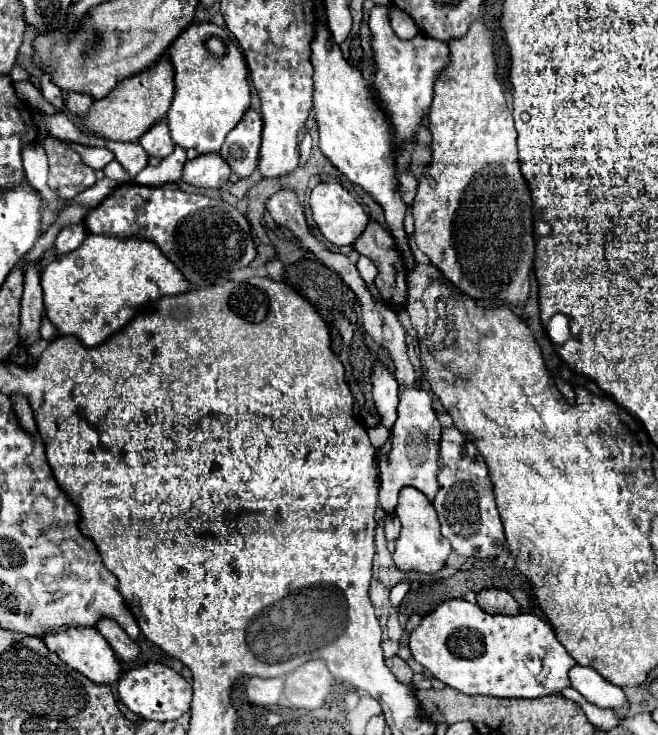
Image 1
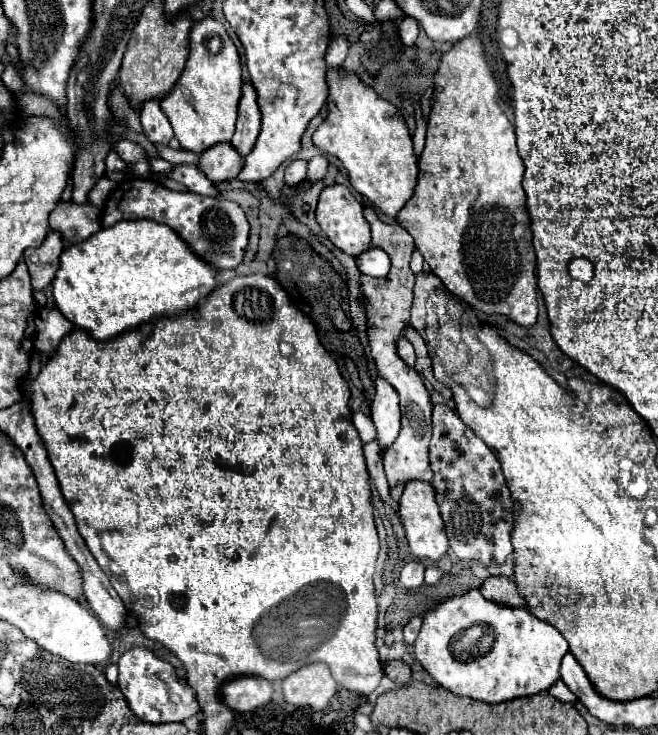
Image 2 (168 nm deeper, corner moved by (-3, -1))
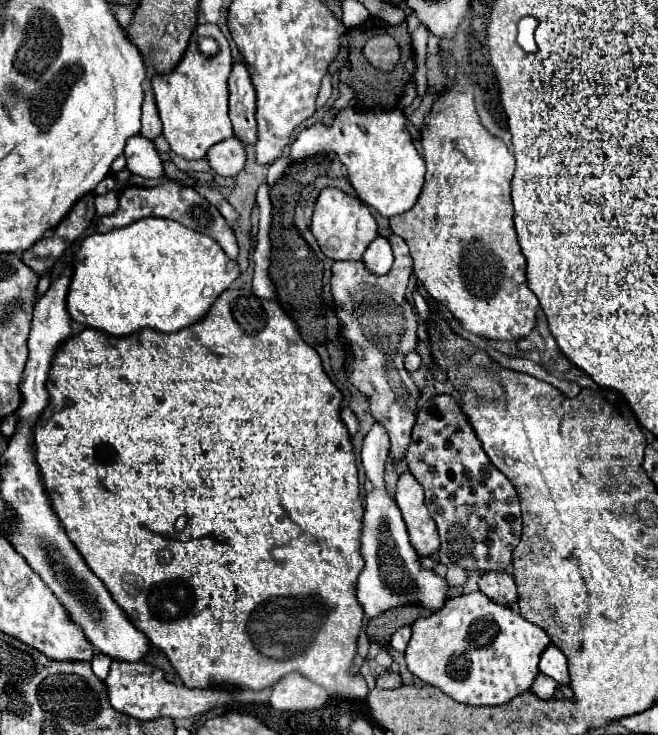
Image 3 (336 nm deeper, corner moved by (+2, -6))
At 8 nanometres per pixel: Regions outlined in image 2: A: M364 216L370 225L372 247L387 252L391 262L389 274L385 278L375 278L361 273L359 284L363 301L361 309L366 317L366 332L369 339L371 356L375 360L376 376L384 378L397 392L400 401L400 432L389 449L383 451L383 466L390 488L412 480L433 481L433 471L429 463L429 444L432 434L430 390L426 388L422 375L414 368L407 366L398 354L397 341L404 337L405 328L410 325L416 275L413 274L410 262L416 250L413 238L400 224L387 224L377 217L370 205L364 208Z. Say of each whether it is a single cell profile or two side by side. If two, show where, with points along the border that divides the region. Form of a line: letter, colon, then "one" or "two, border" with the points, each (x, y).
A: one

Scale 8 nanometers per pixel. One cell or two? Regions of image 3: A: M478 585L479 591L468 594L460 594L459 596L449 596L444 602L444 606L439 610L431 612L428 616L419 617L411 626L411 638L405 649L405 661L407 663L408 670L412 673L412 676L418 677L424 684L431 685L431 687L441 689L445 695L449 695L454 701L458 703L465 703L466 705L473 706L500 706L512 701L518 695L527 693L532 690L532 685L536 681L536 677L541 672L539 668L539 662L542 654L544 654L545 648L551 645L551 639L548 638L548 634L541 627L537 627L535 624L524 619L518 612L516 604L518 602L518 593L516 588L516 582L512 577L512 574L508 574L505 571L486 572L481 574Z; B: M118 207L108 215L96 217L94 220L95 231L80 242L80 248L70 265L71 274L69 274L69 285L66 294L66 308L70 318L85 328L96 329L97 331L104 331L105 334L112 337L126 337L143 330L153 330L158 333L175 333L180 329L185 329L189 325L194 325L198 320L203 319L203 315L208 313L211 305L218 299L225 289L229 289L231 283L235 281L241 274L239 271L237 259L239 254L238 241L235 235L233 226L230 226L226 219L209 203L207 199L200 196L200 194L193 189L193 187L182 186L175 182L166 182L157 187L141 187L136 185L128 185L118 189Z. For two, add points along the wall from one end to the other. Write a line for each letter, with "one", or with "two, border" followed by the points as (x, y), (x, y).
A: two, border (479, 591), (491, 600), (513, 608)
B: two, border (96, 232), (106, 232), (146, 216), (163, 217), (176, 220), (209, 236), (234, 260)

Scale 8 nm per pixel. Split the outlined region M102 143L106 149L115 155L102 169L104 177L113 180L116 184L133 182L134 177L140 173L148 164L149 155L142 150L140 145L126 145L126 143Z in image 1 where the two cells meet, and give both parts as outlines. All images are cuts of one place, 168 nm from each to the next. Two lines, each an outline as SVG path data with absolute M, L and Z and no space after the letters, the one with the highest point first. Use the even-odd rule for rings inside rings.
M106 141L102 143L106 149L115 155L116 161L122 165L128 176L135 179L144 167L148 164L149 155L142 150L140 145L126 145L126 143L112 143Z
M116 158L110 161L108 165L105 165L105 168L102 169L102 173L104 173L104 177L108 177L108 179L113 180L116 184L134 181L128 176L128 173L126 173L122 165L116 161Z

